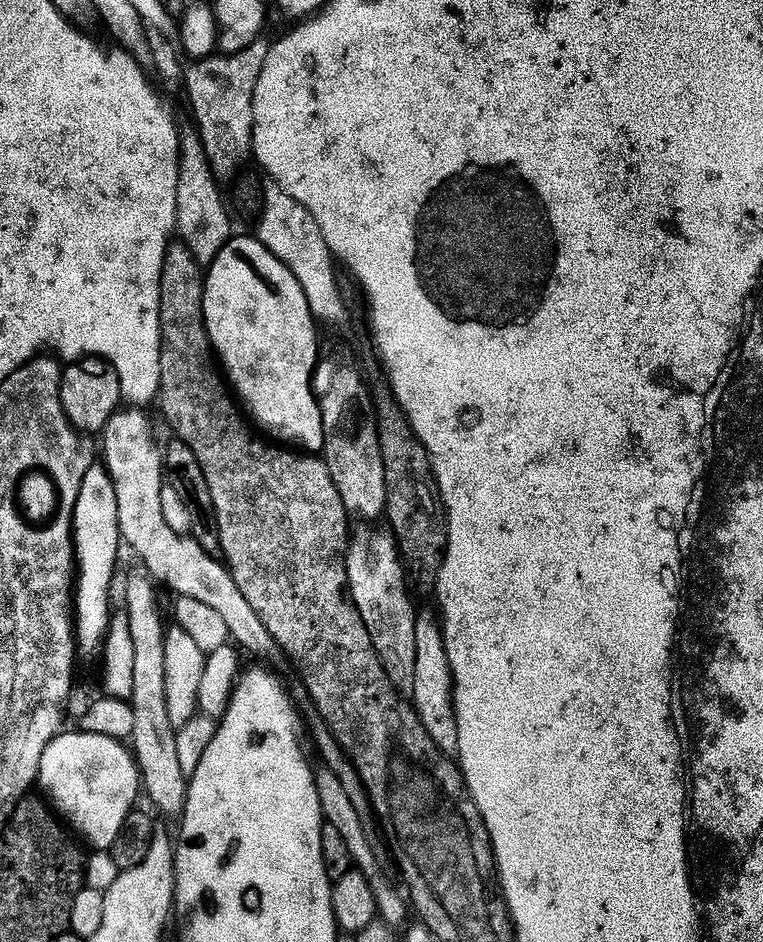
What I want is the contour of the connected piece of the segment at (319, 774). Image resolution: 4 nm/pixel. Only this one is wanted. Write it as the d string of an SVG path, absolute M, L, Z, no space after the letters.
M320 766L320 768L317 767L315 769L315 773L321 817L327 824L334 826L334 830L338 830L338 834L342 834L342 839L346 842L346 850L350 850L350 858L353 865L368 879L368 885L372 887L373 896L376 899L376 911L379 919L389 926L397 926L396 924L400 924L404 920L406 900L401 893L400 897L392 889L391 882L380 873L380 864L376 861L376 852L372 849L372 844L368 841L368 834L360 822L361 811L354 806L352 796L346 794L346 786L342 786L338 774L334 774L332 768Z

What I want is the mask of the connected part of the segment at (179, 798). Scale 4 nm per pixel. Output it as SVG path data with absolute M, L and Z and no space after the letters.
M147 575L132 576L124 584L124 608L128 611L126 623L130 642L134 646L134 686L130 703L134 710L134 726L130 737L130 752L136 755L140 776L144 779L144 792L148 800L164 816L179 817L188 797L186 778L182 766L178 766L178 753L174 750L176 728L166 714L166 690L164 689L164 633L166 623L160 618L156 606L153 581Z

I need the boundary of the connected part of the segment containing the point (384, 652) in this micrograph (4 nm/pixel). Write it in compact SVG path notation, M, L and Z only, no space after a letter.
M382 530L353 535L342 563L347 572L349 599L354 602L366 630L373 637L372 645L392 687L410 690L414 686L414 626L418 608L412 605L406 588L408 576L396 542L389 531Z

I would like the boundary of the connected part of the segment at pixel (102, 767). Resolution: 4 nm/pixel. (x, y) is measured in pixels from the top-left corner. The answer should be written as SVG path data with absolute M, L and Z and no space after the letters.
M83 730L75 731L57 731L45 744L40 755L38 788L40 784L41 790L39 791L47 797L51 807L63 817L67 827L82 840L84 836L83 843L89 849L100 850L106 844L104 828L115 829L118 823L116 788L124 784L126 748L125 745L124 748L120 745L123 743L117 737L103 736Z

